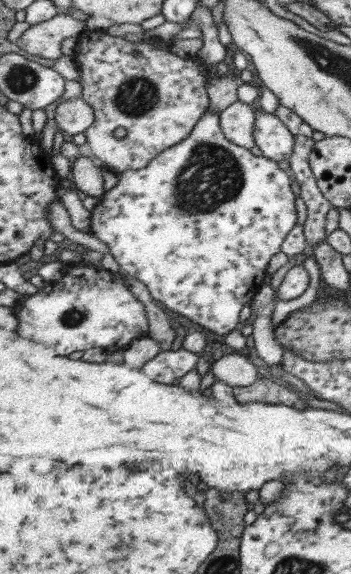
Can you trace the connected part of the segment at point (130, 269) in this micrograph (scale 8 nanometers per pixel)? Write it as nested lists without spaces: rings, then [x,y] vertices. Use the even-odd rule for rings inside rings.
[[[210,108],[202,115],[194,130],[176,147],[170,147],[161,152],[148,166],[134,171],[124,171],[120,175],[119,184],[109,191],[105,191],[105,194],[99,198],[97,205],[91,210],[91,233],[107,245],[111,258],[116,261],[119,268],[118,275],[123,279],[134,278],[136,281],[141,281],[155,300],[159,300],[170,311],[179,313],[201,328],[217,335],[232,332],[240,324],[242,308],[246,304],[250,305],[265,285],[272,256],[281,252],[286,237],[299,222],[297,209],[299,196],[296,197],[294,190],[292,190],[292,173],[284,172],[278,166],[278,161],[266,158],[264,155],[254,156],[249,148],[234,144],[223,133],[221,112]]]

